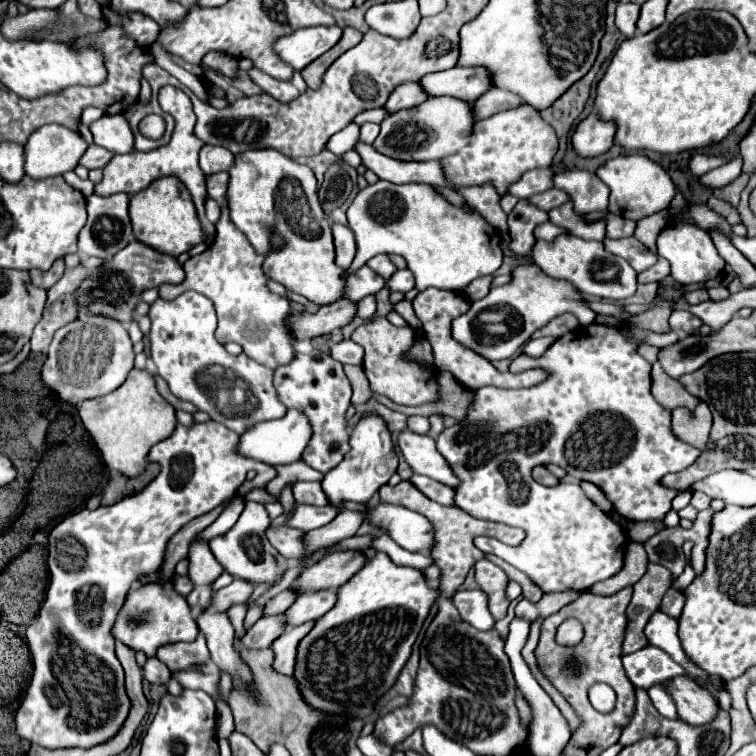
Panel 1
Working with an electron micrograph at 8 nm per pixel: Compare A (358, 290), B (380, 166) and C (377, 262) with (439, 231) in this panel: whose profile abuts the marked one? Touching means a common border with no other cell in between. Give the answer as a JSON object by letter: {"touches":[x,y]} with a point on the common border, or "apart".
{"A":{"touches":[357,269]},"B":{"touches":[405,183]},"C":{"touches":[375,255]}}

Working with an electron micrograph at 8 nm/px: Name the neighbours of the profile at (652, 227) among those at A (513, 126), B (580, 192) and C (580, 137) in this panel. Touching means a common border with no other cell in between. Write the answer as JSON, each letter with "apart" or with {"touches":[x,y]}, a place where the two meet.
{"A":"apart","B":"apart","C":"apart"}

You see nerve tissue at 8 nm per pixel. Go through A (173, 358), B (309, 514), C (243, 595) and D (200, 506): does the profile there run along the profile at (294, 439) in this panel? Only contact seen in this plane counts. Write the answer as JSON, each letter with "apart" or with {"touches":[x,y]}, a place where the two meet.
{"A":{"touches":[263,421]},"B":"apart","C":"apart","D":{"touches":[251,457]}}

